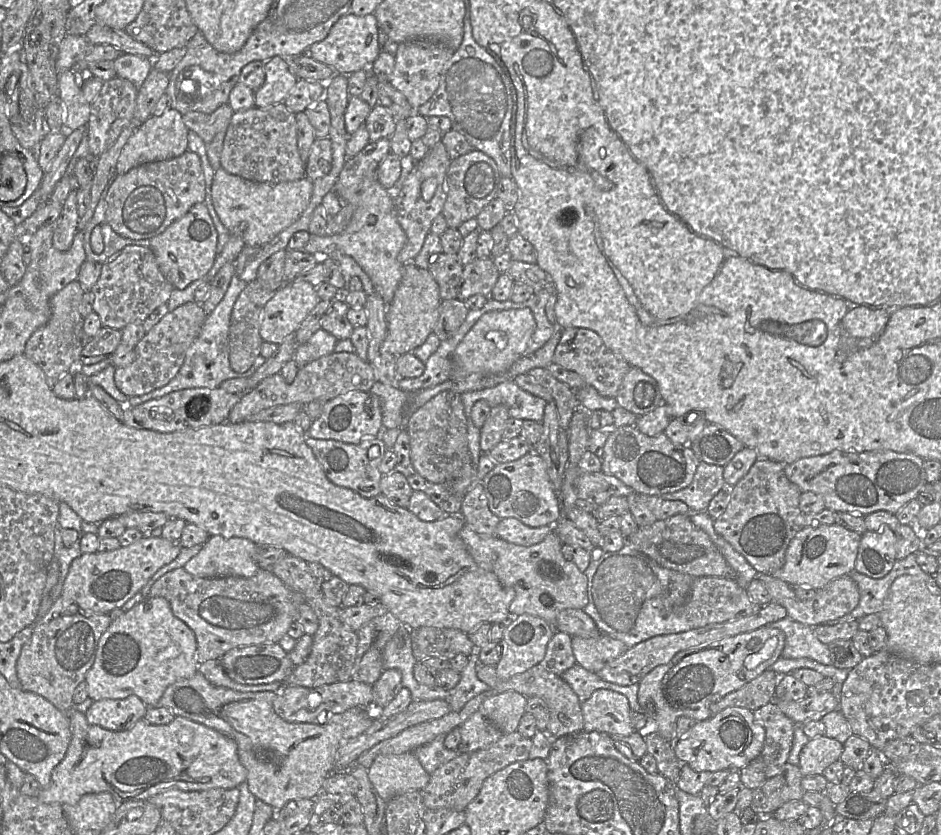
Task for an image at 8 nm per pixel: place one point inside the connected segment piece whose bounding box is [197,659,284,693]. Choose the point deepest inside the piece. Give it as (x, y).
(213, 670)

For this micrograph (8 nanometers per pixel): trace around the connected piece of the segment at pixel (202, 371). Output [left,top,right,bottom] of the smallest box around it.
[127,274,266,407]

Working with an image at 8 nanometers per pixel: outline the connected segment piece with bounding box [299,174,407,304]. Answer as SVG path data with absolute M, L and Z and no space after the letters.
M372 174L371 176L366 176L366 178L363 181L363 188L360 190L359 194L357 196L351 196L351 197L352 197L351 199L343 199L343 202L351 203L354 206L354 214L353 214L352 219L351 219L350 223L348 224L348 226L341 233L335 234L335 235L326 235L326 234L311 235L308 243L304 247L304 250L299 250L299 251L313 253L320 257L335 255L335 253L343 253L343 254L346 254L346 255L352 257L363 268L363 270L368 274L368 276L370 277L370 279L373 283L375 291L382 297L385 304L388 304L392 301L394 294L401 282L402 269L403 269L404 264L399 261L399 254L407 242L406 233L402 229L402 227L399 224L398 219L397 219L396 199L395 199L394 195L392 194L392 192L390 192L389 190L384 188L379 183L375 174Z

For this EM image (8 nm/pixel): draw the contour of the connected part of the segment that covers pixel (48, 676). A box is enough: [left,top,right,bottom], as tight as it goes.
[16,607,112,712]

